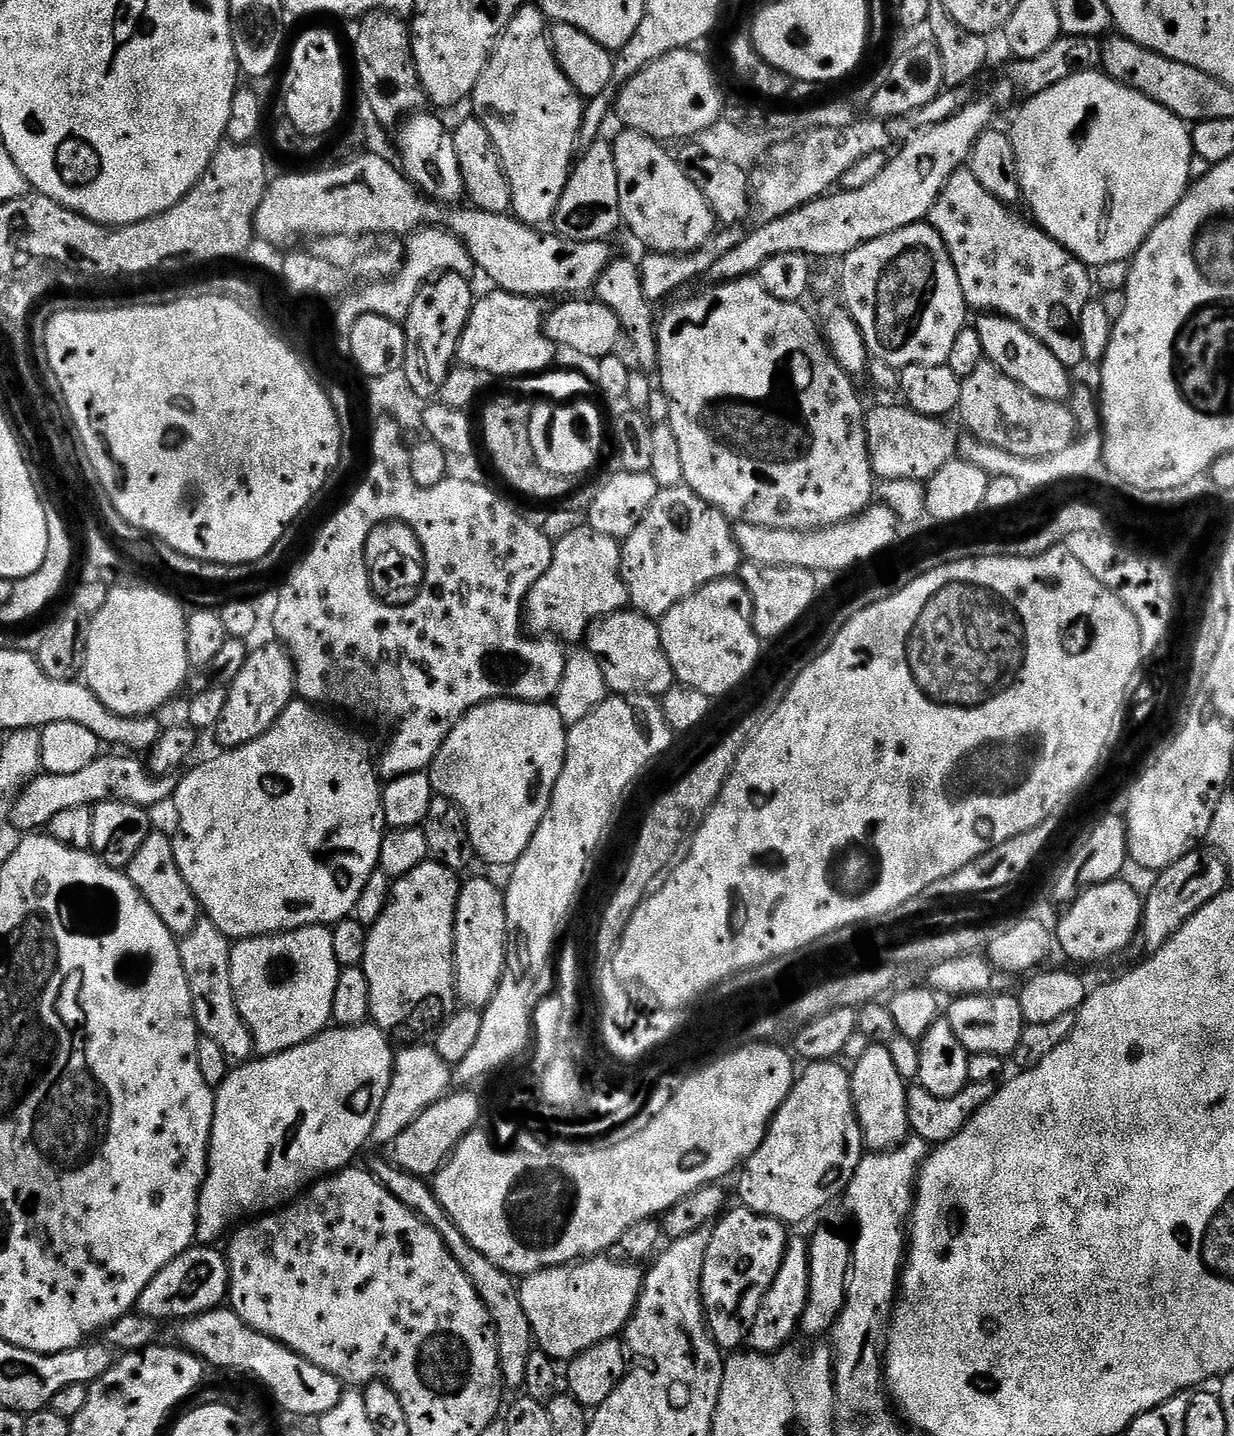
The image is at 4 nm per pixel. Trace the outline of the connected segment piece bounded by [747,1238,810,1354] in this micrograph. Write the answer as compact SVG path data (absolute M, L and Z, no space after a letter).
M789 1239L788 1249L774 1278L774 1286L766 1290L766 1298L762 1298L762 1306L758 1309L758 1318L754 1318L754 1326L748 1335L747 1347L754 1352L771 1354L789 1347L792 1335L797 1335L800 1319L806 1310L806 1302L810 1294L810 1254L809 1241Z

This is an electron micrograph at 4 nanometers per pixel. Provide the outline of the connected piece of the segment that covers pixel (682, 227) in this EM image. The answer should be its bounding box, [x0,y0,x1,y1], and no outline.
[614,130,718,252]

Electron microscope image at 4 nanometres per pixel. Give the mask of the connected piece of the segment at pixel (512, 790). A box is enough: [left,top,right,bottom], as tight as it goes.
[430,700,568,866]

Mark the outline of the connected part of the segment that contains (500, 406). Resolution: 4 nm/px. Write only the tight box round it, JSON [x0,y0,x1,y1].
[484,395,573,502]

